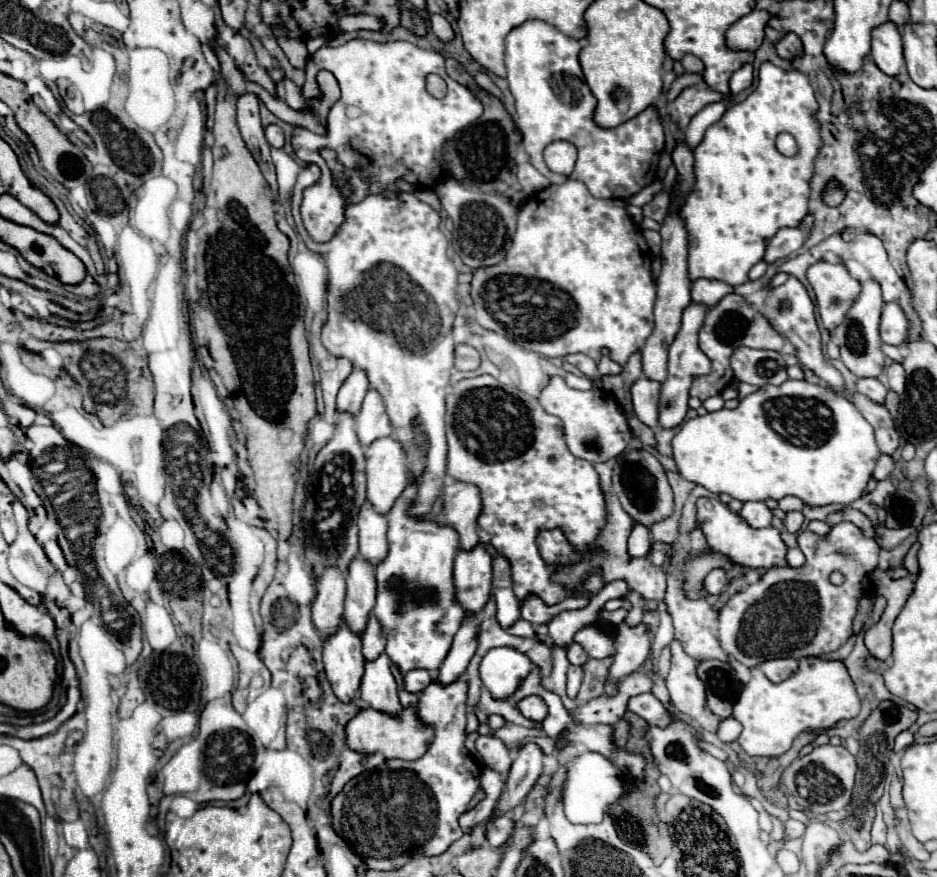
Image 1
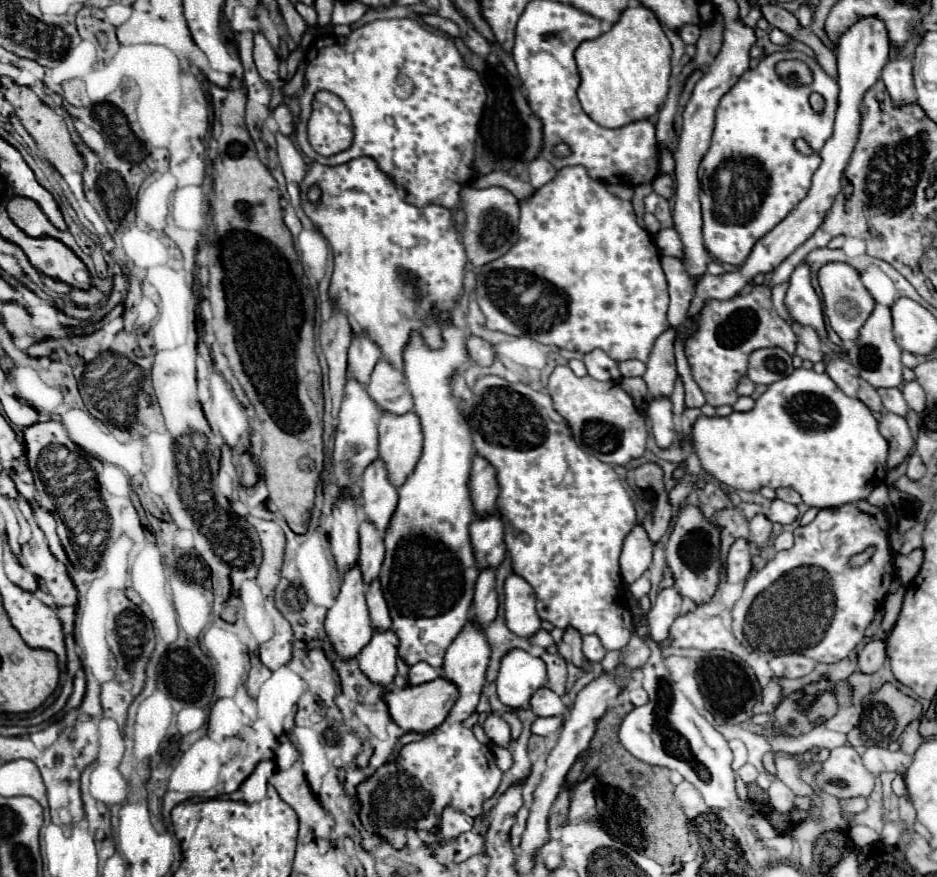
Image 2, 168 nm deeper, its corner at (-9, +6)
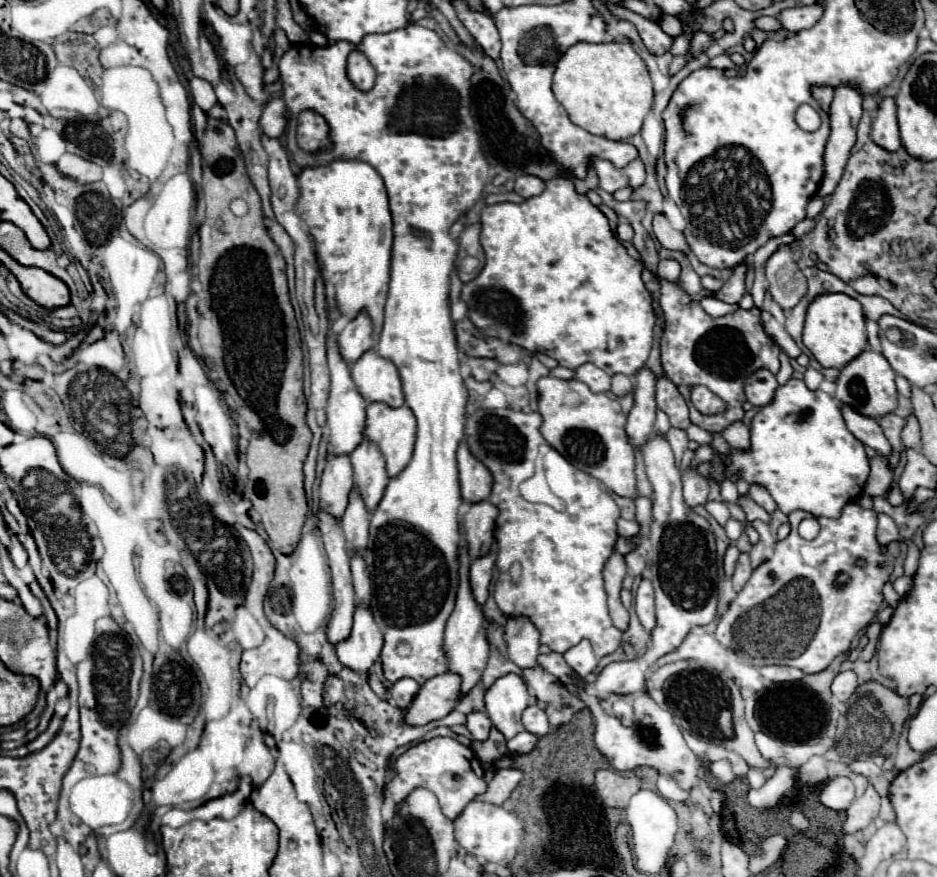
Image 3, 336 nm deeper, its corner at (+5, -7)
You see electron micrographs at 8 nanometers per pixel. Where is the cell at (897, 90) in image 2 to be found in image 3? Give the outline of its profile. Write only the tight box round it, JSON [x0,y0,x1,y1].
[871,97,901,151]

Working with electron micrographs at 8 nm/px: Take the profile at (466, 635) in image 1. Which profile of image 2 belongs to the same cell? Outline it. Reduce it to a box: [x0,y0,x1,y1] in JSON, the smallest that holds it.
[471,568,497,624]

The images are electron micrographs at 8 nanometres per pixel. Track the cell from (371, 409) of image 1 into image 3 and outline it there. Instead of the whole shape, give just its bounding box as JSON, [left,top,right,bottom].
[351,351,405,409]

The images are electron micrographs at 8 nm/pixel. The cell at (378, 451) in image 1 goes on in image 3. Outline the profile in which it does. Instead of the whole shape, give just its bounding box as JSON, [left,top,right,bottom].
[365,403,415,477]

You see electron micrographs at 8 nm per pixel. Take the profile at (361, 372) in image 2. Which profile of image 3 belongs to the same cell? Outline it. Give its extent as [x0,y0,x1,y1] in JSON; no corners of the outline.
[337,313,375,363]

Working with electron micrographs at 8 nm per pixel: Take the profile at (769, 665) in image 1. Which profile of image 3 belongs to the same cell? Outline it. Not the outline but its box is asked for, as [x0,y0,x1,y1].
[759,665,805,683]

